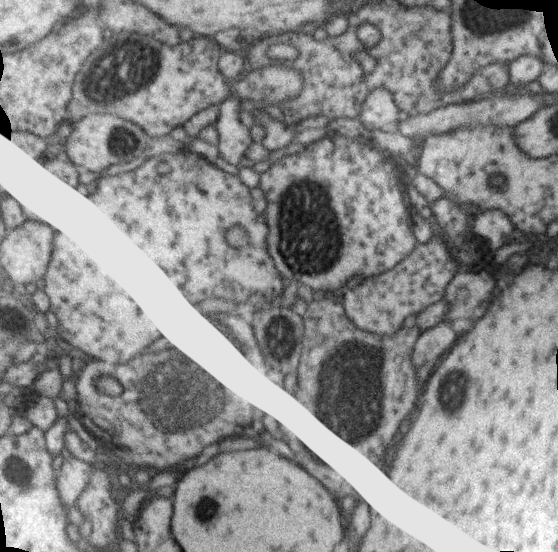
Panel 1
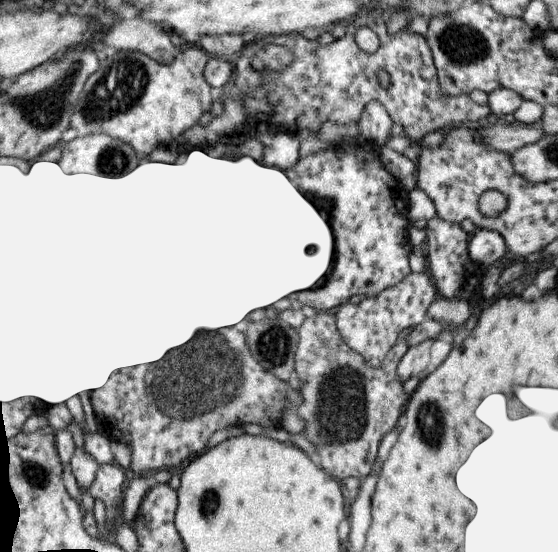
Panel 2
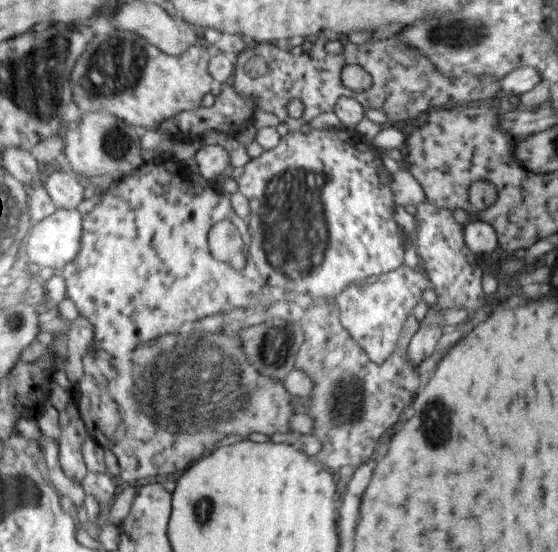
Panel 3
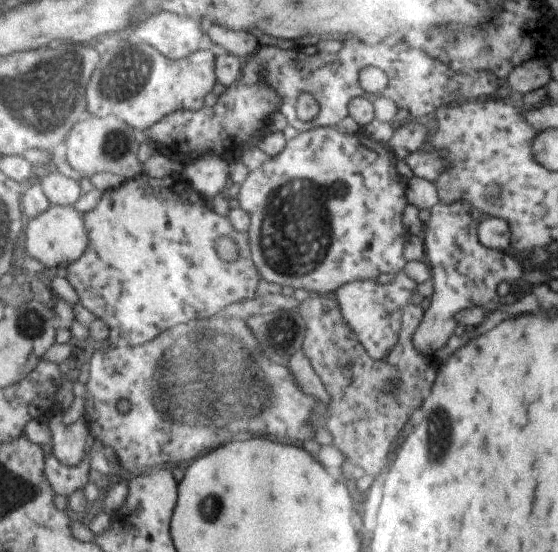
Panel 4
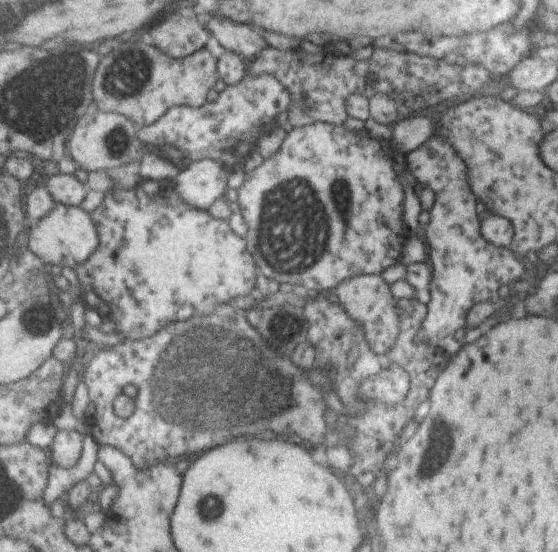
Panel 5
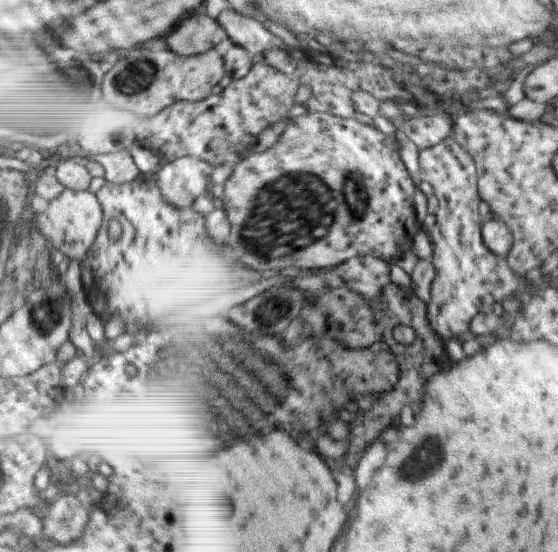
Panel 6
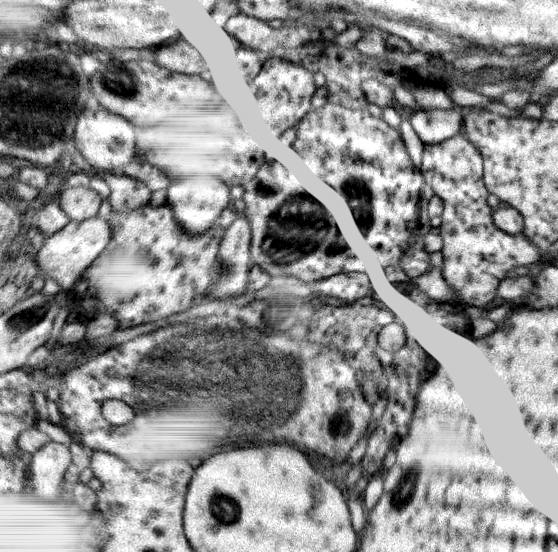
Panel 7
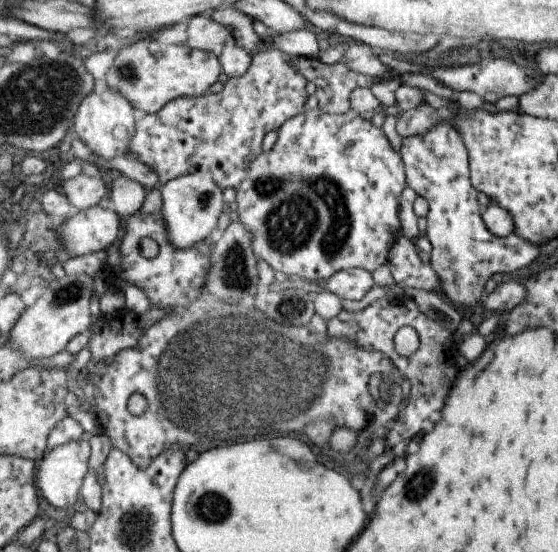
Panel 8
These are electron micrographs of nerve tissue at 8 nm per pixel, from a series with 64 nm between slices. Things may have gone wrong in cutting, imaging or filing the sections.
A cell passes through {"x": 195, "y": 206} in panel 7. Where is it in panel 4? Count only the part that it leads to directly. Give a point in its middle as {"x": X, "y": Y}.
{"x": 208, "y": 176}

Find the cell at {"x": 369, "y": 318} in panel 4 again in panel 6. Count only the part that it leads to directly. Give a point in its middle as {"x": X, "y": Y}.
{"x": 367, "y": 277}

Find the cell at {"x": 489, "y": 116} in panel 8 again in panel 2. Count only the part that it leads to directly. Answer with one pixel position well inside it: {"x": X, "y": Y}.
{"x": 537, "y": 213}

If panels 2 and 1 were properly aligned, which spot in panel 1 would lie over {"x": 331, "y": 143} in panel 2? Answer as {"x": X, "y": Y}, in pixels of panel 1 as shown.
{"x": 330, "y": 129}

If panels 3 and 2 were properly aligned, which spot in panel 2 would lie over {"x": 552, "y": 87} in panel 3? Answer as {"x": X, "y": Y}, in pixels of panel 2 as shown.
{"x": 542, "y": 105}

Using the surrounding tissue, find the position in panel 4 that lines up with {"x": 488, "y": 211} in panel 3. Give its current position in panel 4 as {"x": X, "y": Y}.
{"x": 498, "y": 208}

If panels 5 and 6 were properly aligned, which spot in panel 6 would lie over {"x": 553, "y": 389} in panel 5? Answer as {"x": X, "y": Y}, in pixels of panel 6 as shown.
{"x": 552, "y": 407}

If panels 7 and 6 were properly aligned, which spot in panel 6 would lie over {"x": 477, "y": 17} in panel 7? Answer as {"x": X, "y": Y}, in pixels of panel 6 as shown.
{"x": 469, "y": 20}

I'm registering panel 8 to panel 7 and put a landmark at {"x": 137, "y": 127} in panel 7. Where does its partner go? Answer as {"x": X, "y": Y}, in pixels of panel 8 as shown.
{"x": 139, "y": 116}

